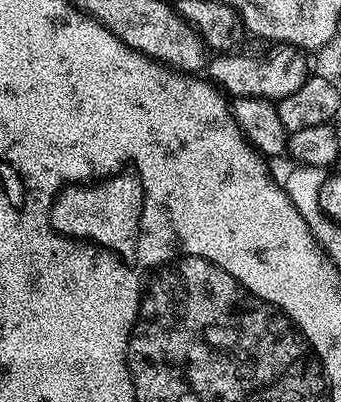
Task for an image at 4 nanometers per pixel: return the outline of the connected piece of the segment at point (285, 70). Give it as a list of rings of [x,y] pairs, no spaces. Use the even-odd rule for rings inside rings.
[[[276,44],[269,48],[272,49],[265,56],[213,55],[206,65],[207,79],[232,98],[245,96],[278,102],[286,98],[286,94],[294,94],[310,75],[308,60],[304,57],[307,55],[293,44]]]

